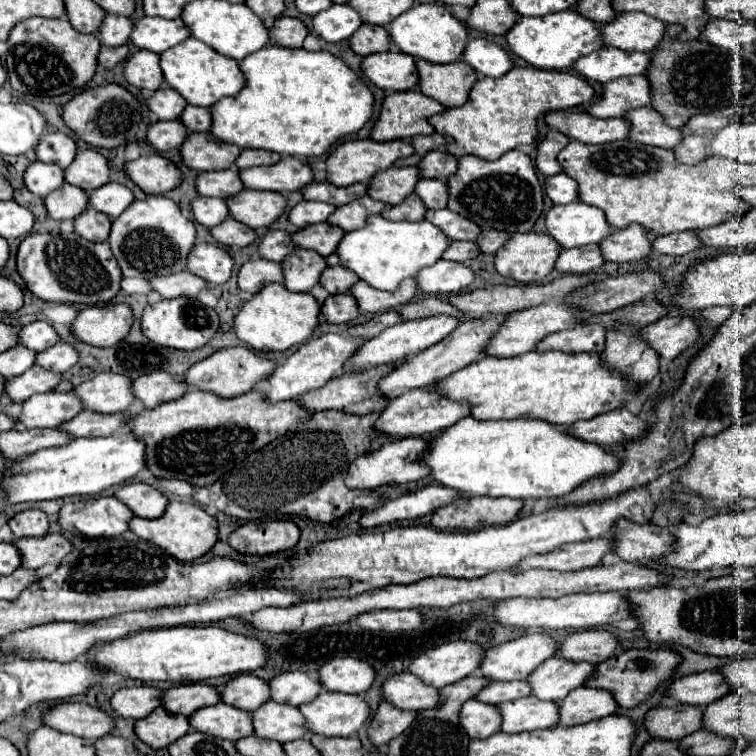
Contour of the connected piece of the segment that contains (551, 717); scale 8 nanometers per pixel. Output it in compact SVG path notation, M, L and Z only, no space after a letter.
M534 696L502 702L496 708L502 714L502 732L508 734L550 728L558 722L558 704L542 702Z

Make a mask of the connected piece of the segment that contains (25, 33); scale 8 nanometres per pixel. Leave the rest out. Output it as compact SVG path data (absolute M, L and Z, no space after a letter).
M28 18L16 24L6 40L6 70L12 90L36 96L60 96L82 88L96 72L100 42L94 34L76 32L68 18Z

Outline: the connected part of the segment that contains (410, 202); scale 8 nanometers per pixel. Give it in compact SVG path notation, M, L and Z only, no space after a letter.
M410 194L400 204L386 208L382 212L382 216L388 220L412 220L412 222L416 222L416 220L424 220L424 212L426 212L426 206L420 202L420 198L416 194Z

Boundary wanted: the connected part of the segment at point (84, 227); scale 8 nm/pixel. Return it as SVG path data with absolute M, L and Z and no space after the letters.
M86 208L74 218L74 232L90 242L106 242L110 234L110 220L104 214Z

